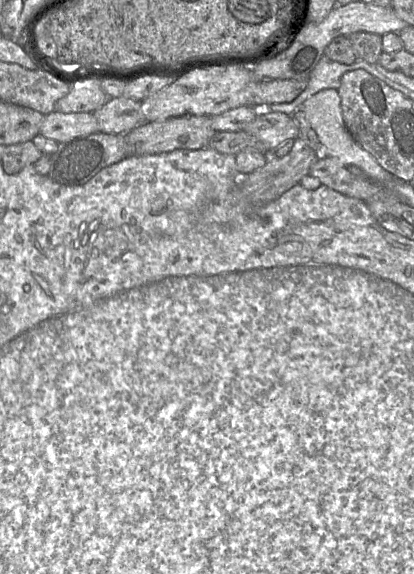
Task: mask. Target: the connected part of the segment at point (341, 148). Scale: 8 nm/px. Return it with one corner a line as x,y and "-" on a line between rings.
336,89
319,91
304,101
302,109
323,145
323,154
336,158
345,165
352,165
361,169
369,179
379,184
387,184
396,179
394,175
386,171
369,152
364,150
353,139
344,124
341,99

